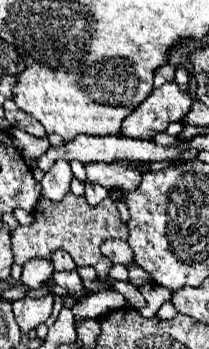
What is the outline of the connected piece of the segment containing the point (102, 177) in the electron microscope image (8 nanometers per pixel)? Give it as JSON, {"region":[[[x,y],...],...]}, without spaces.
{"region":[[[87,163],[87,181],[99,183],[105,189],[117,189],[121,193],[129,193],[137,187],[141,179],[141,171],[123,167],[119,163]]]}

